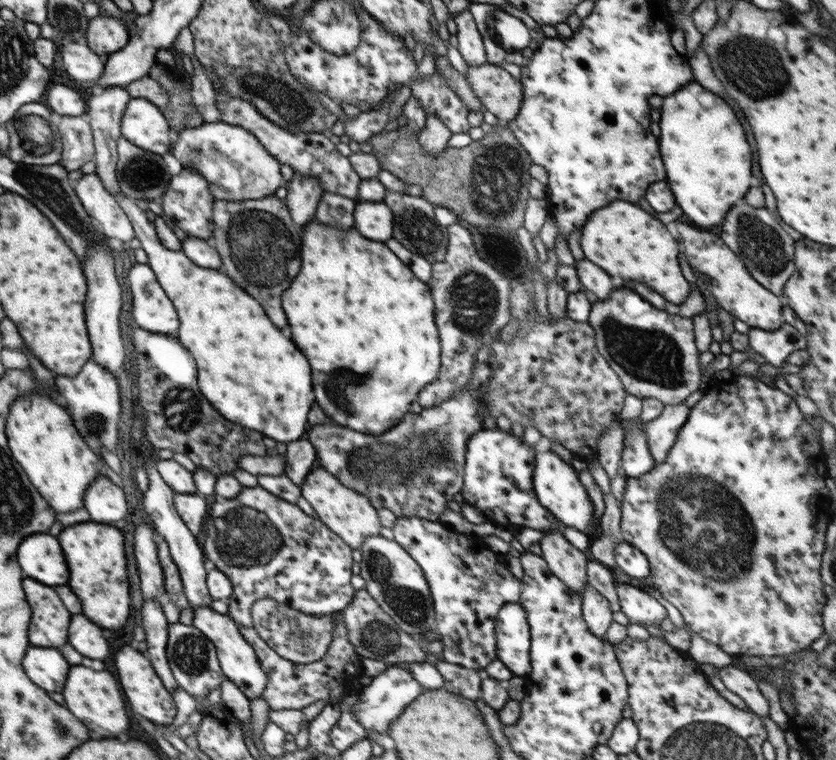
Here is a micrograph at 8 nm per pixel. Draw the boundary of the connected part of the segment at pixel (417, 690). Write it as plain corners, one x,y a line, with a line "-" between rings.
394,665
388,666
384,673
372,679
371,684
357,691
358,703
353,705
352,711
358,724
362,724
366,731
384,734
388,731
390,724
404,713
406,707
425,691
426,689
406,669

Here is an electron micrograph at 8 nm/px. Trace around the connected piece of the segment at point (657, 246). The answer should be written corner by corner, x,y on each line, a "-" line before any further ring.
612,202
610,206
596,210
582,228
580,246
584,250
584,256
610,276
652,286
652,290
656,290
676,306
684,304
689,297
690,284
680,272
680,250
674,236
658,218
650,216
630,202

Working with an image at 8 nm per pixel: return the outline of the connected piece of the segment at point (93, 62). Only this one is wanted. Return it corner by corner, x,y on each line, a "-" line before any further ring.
64,41
62,62
66,72
78,82
97,82
105,67
105,58
96,54
87,44

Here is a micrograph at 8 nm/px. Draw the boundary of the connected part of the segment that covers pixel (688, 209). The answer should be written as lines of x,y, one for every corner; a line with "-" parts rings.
696,82
681,86
663,102
658,140
668,186
692,222
700,226
720,224
728,208
750,188
752,152
744,128
722,98

